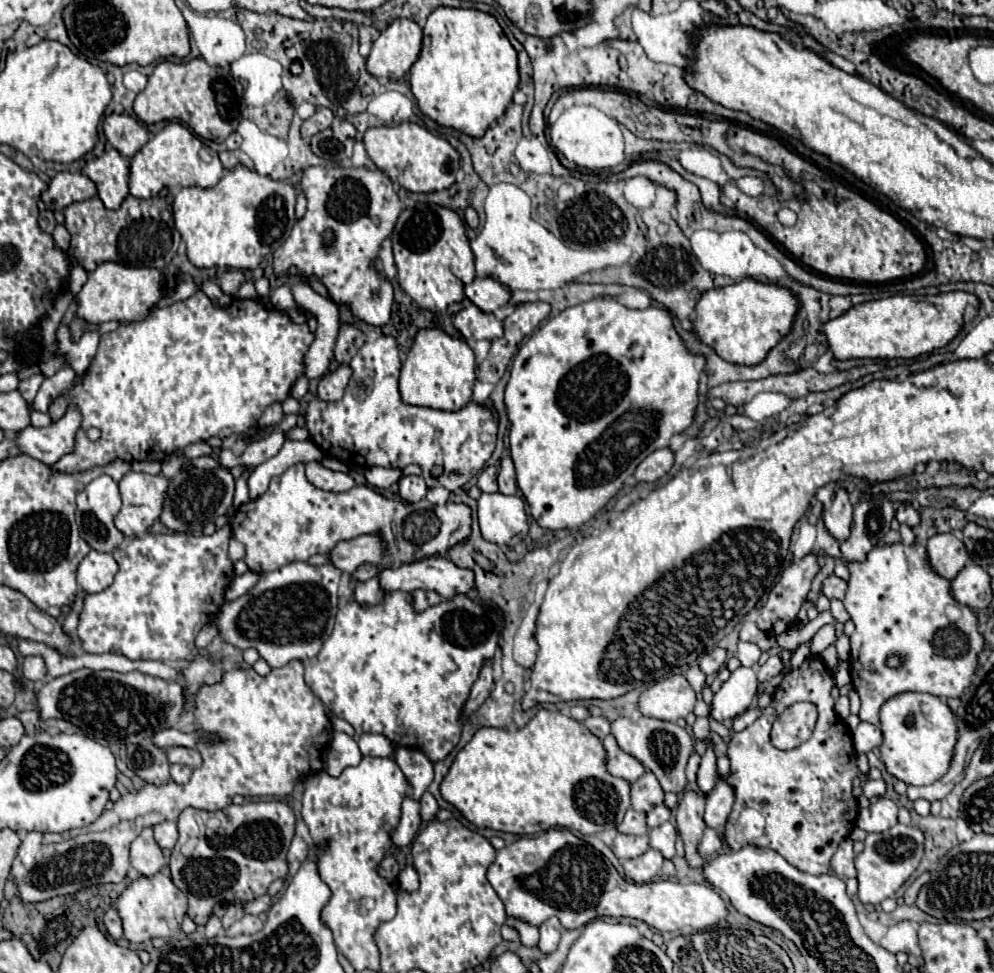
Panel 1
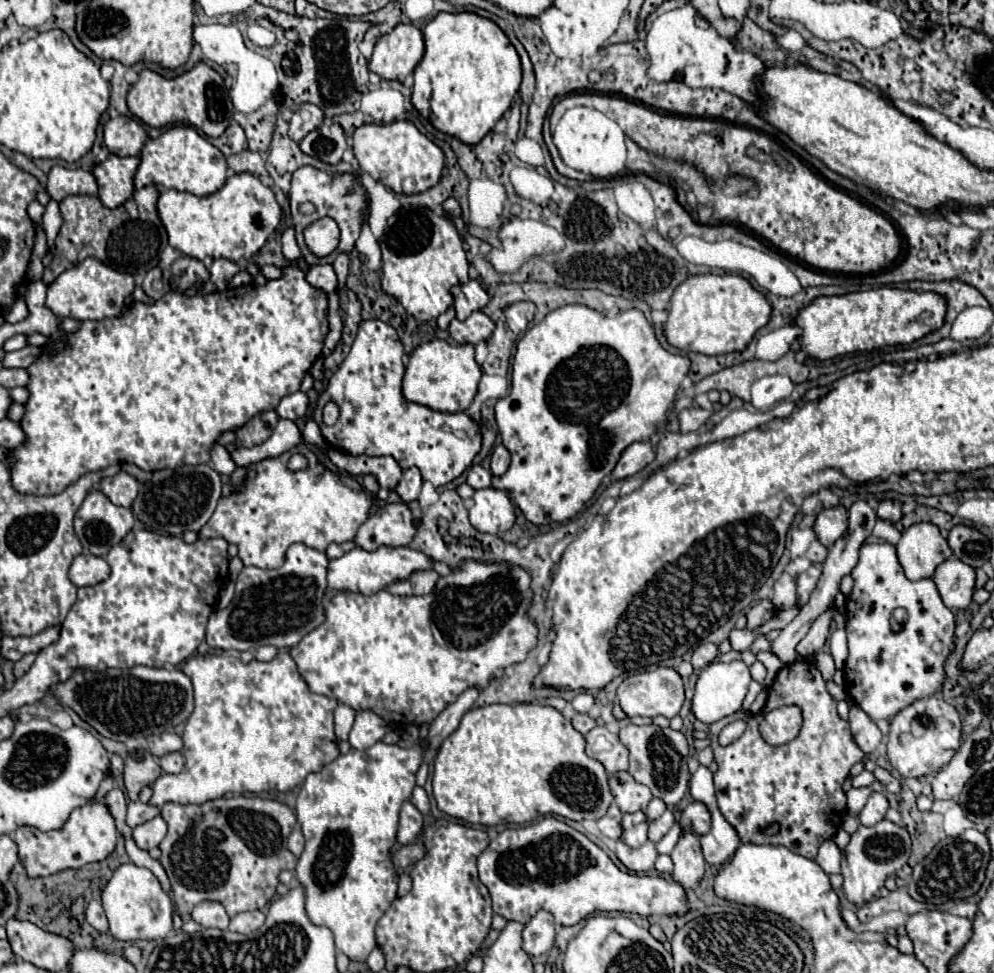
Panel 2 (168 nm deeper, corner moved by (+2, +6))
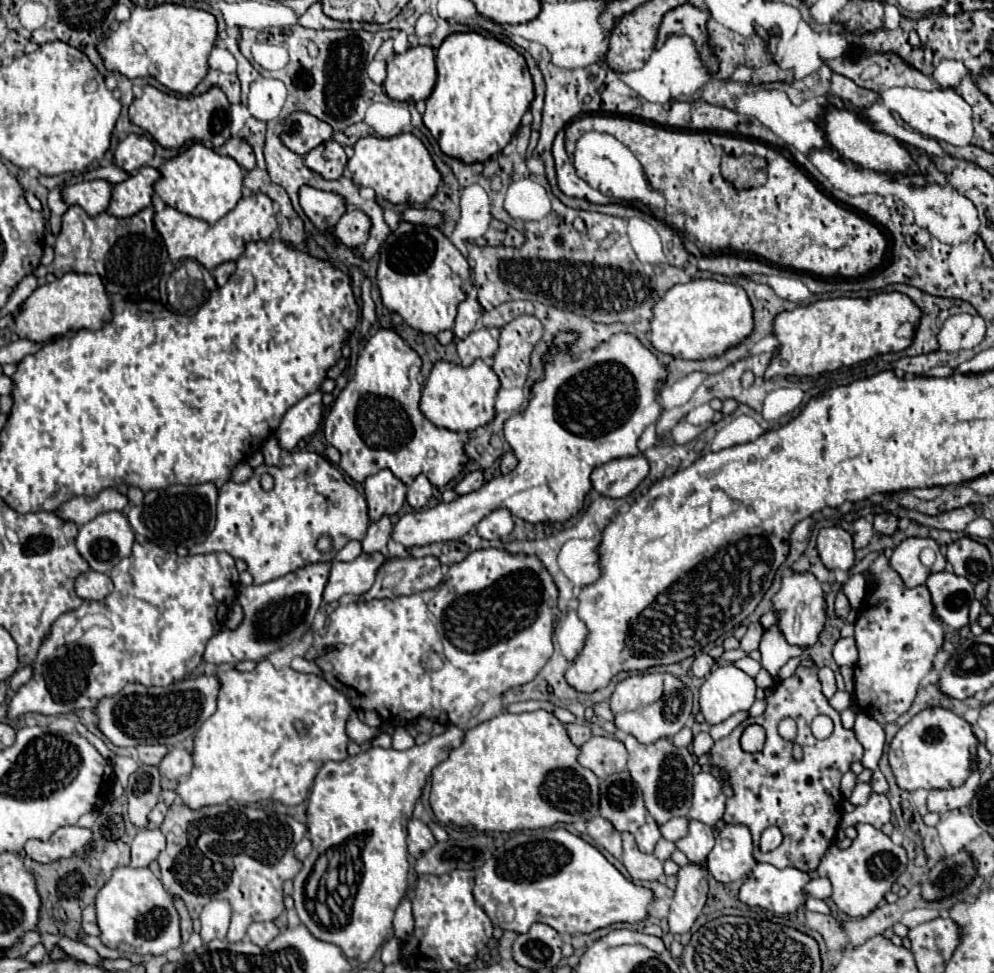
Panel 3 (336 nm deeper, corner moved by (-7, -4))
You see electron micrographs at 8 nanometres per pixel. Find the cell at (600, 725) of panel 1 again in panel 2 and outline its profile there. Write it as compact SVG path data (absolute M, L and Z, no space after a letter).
M576 714L576 716L572 718L572 724L574 724L574 728L576 728L578 732L586 734L586 732L590 732L590 730L596 726L596 720L590 718L588 714Z

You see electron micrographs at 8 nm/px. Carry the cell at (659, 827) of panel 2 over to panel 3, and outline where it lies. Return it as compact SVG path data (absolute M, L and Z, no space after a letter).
M671 818L661 826L661 834L665 840L677 842L687 834L687 828L689 828L689 818Z

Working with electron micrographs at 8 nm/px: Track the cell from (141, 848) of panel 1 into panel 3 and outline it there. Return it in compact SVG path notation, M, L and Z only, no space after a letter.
M157 802L155 810L151 812L151 818L149 818L149 828L155 828L155 826L159 826L159 822L163 822L163 818L165 818L165 812L167 812L167 806L165 806L165 802Z

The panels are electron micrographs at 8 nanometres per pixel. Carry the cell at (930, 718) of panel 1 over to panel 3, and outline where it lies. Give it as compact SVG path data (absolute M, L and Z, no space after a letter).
M927 708L921 710L909 724L905 724L891 742L889 764L897 786L903 790L933 790L963 786L973 770L973 750L977 738L971 726L951 710Z

